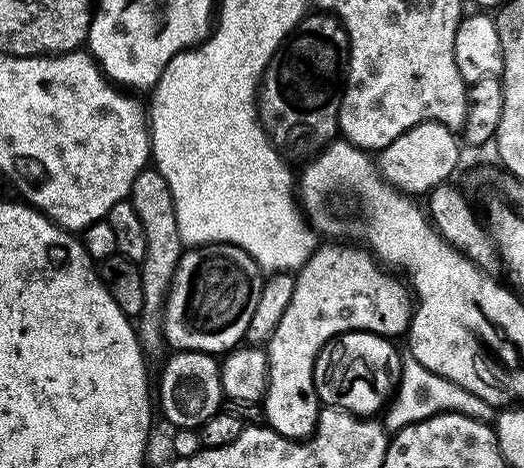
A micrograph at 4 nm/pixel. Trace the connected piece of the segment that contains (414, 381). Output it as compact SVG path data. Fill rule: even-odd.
M406 356L401 363L400 377L390 405L384 412L386 415L383 415L386 430L391 433L399 432L413 423L441 414L442 411L459 412L461 415L488 423L492 422L497 415L496 408L490 406L482 398L475 397L469 390L455 385L447 378L431 373L425 366L419 364L419 361L415 361L413 356Z

